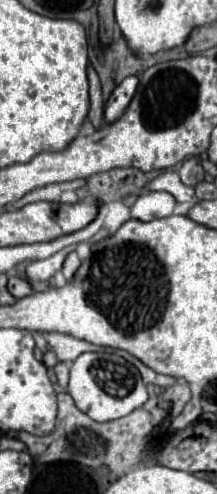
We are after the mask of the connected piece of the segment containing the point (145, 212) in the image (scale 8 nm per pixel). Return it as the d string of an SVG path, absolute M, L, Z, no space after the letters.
M144 191L132 205L132 217L140 221L152 221L174 213L176 199L166 191Z

